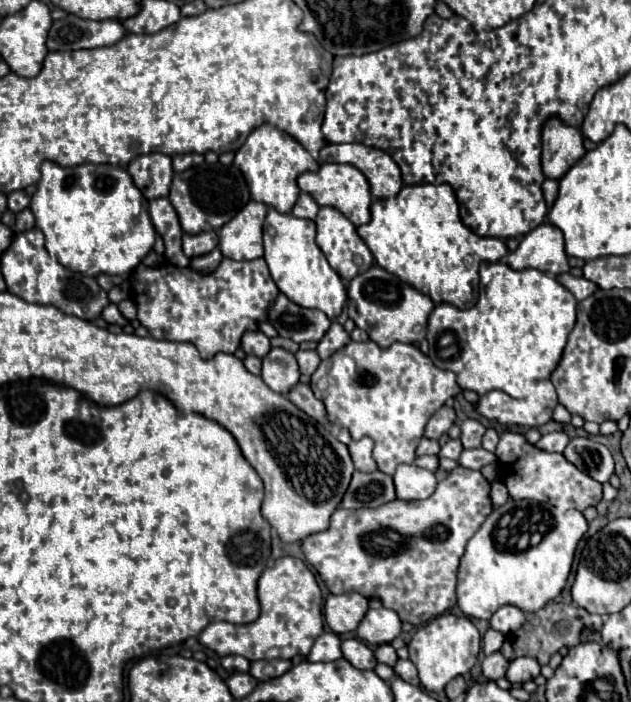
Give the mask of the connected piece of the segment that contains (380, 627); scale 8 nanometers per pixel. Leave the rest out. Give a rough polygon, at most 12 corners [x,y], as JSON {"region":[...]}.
{"region":[[369,609],[357,635],[369,645],[391,643],[401,633],[393,609]]}

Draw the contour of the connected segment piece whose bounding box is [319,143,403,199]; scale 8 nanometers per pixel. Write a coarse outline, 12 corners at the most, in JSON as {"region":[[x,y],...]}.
{"region":[[329,143],[321,163],[349,163],[377,199],[401,191],[397,163],[363,143]]}

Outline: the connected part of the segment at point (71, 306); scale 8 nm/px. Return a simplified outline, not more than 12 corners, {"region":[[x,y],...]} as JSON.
{"region":[[37,227],[1,255],[9,293],[85,321],[111,303],[93,277],[61,267]]}

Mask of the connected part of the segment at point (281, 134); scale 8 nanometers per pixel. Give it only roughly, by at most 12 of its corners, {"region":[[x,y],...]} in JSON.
{"region":[[269,123],[235,153],[255,201],[289,213],[319,163]]}

